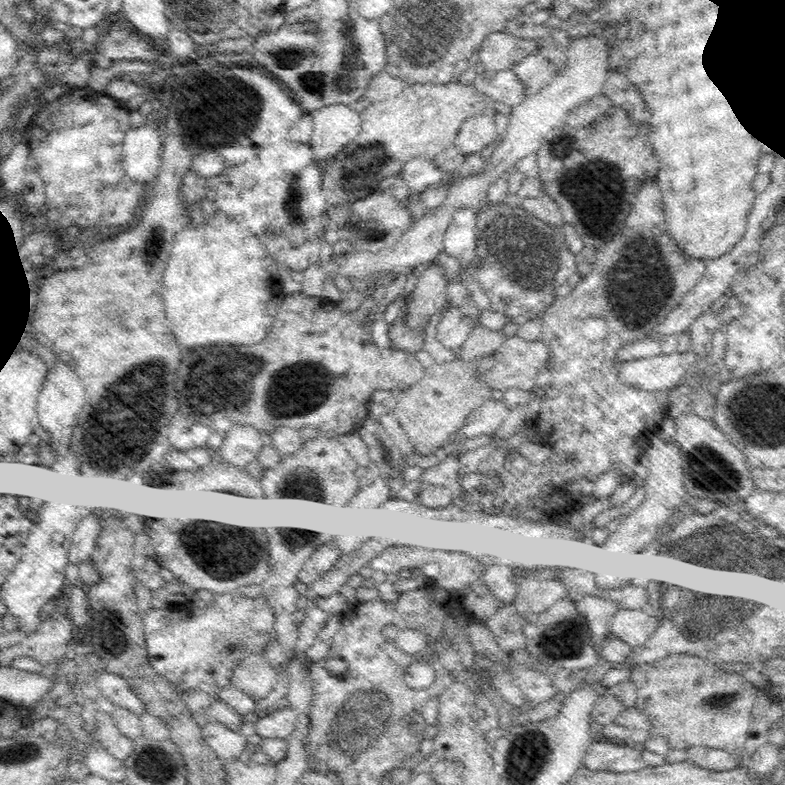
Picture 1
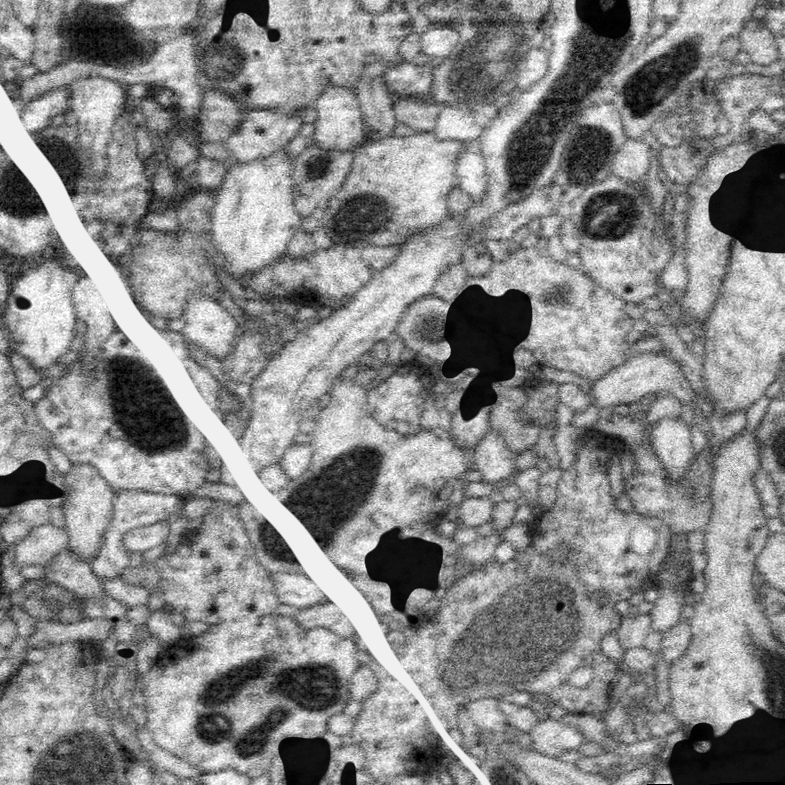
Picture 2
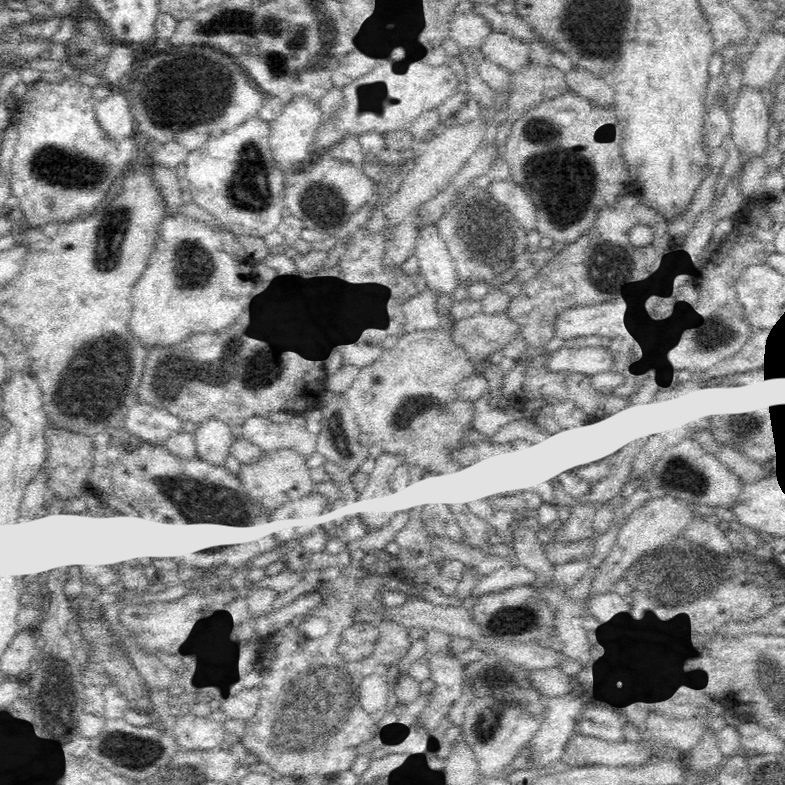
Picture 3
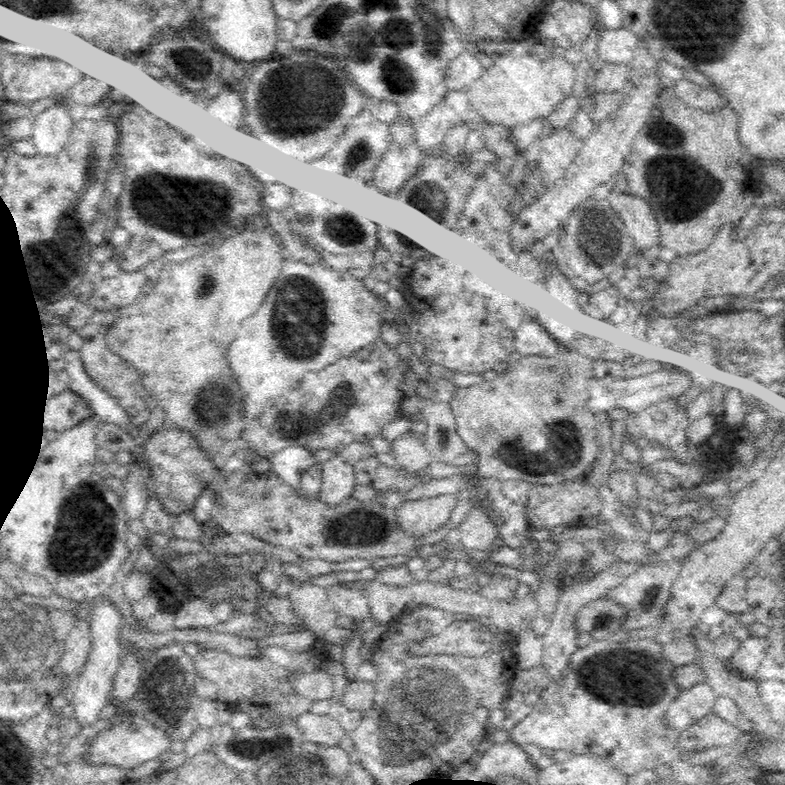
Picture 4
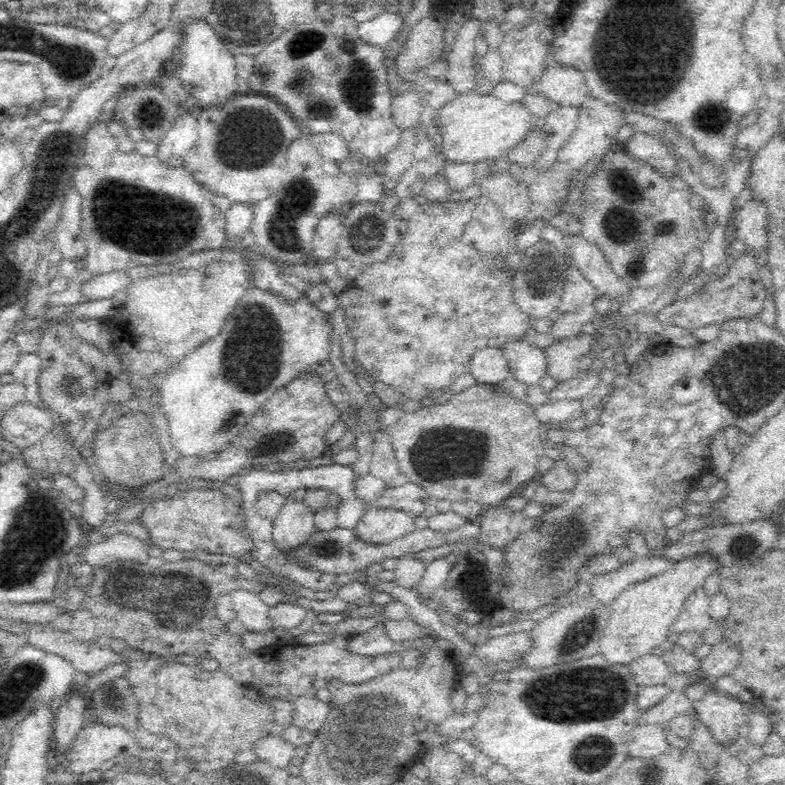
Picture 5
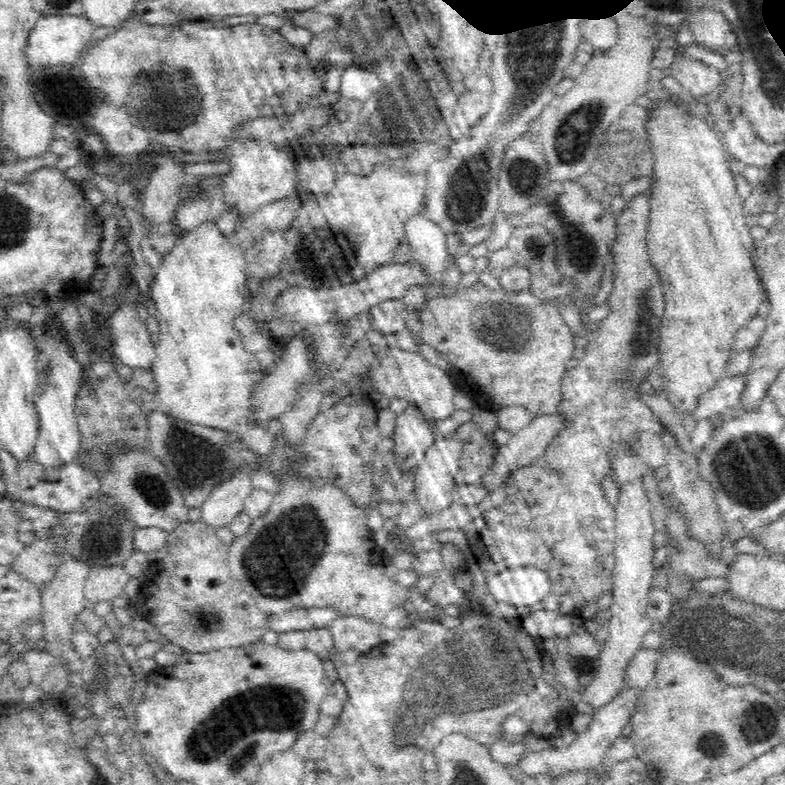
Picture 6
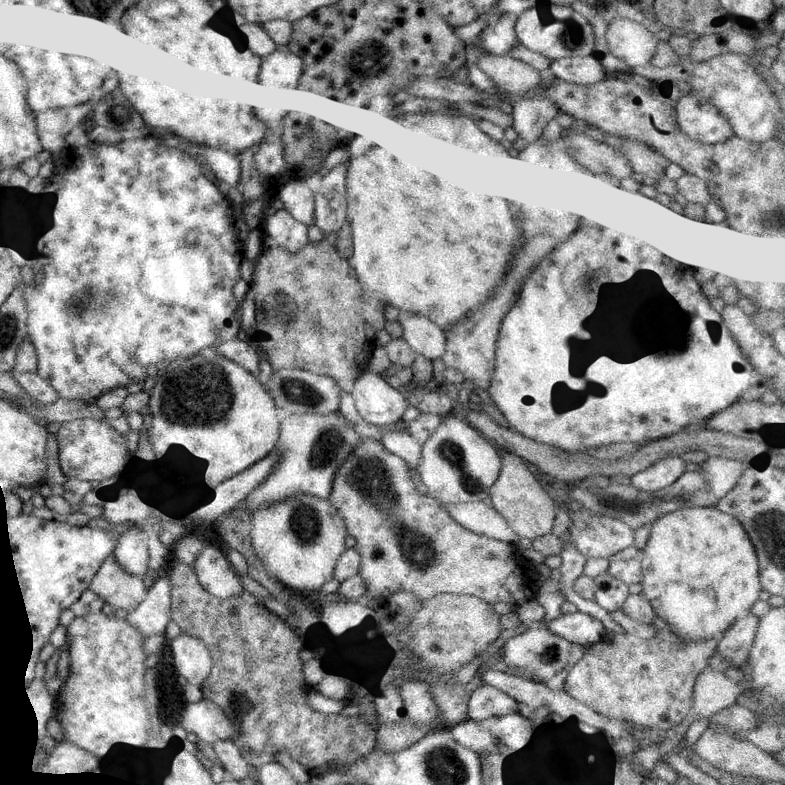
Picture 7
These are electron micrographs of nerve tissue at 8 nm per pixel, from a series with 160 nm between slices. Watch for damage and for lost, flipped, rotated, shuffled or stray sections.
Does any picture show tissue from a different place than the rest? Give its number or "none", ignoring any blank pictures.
7

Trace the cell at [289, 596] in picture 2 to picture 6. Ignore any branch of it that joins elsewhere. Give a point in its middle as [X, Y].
[319, 617]

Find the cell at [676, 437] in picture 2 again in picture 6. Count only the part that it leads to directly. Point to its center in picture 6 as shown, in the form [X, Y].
[628, 622]

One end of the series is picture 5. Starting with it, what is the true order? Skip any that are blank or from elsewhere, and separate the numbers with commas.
5, 4, 3, 1, 6, 2

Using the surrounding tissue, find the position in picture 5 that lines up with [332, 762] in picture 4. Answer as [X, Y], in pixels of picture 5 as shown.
[279, 784]

